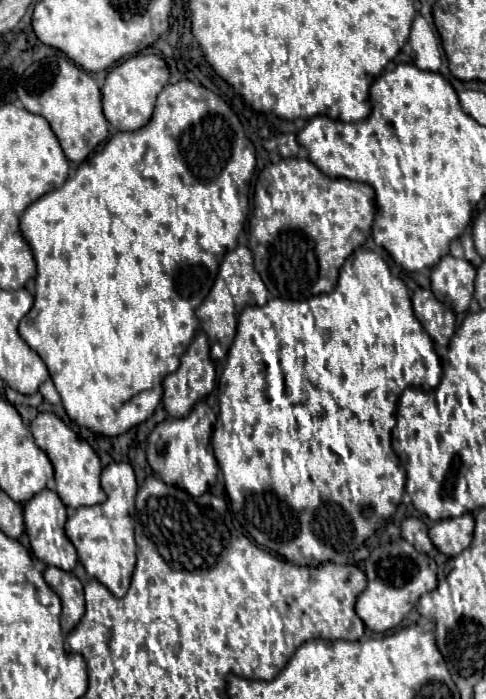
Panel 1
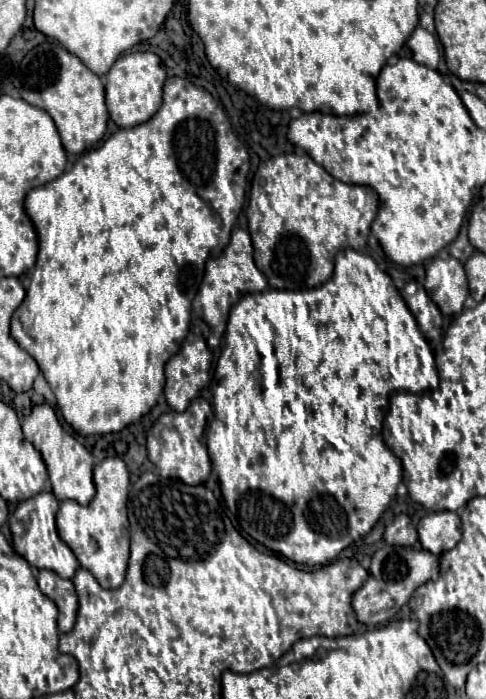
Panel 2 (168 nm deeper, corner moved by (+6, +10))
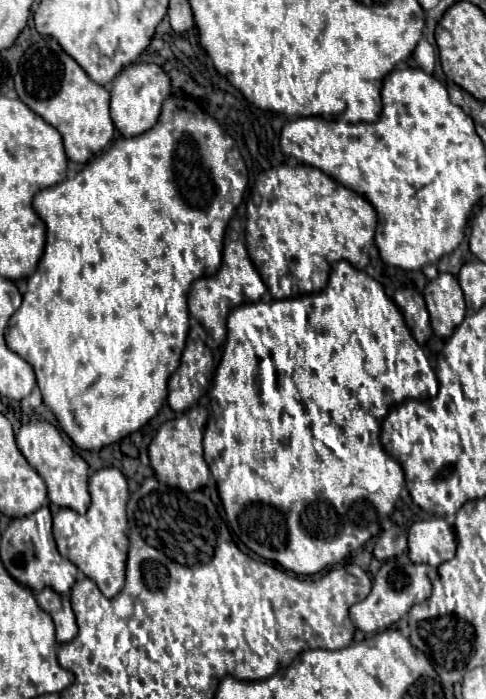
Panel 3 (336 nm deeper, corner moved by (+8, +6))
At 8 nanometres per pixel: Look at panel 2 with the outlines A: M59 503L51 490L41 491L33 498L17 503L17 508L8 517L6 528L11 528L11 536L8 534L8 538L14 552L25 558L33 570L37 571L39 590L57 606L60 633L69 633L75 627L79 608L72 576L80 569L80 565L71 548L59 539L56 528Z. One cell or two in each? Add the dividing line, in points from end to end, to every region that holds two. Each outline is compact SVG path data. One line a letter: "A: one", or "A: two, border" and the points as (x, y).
A: two, border (37, 571), (50, 569), (60, 577), (71, 579)

